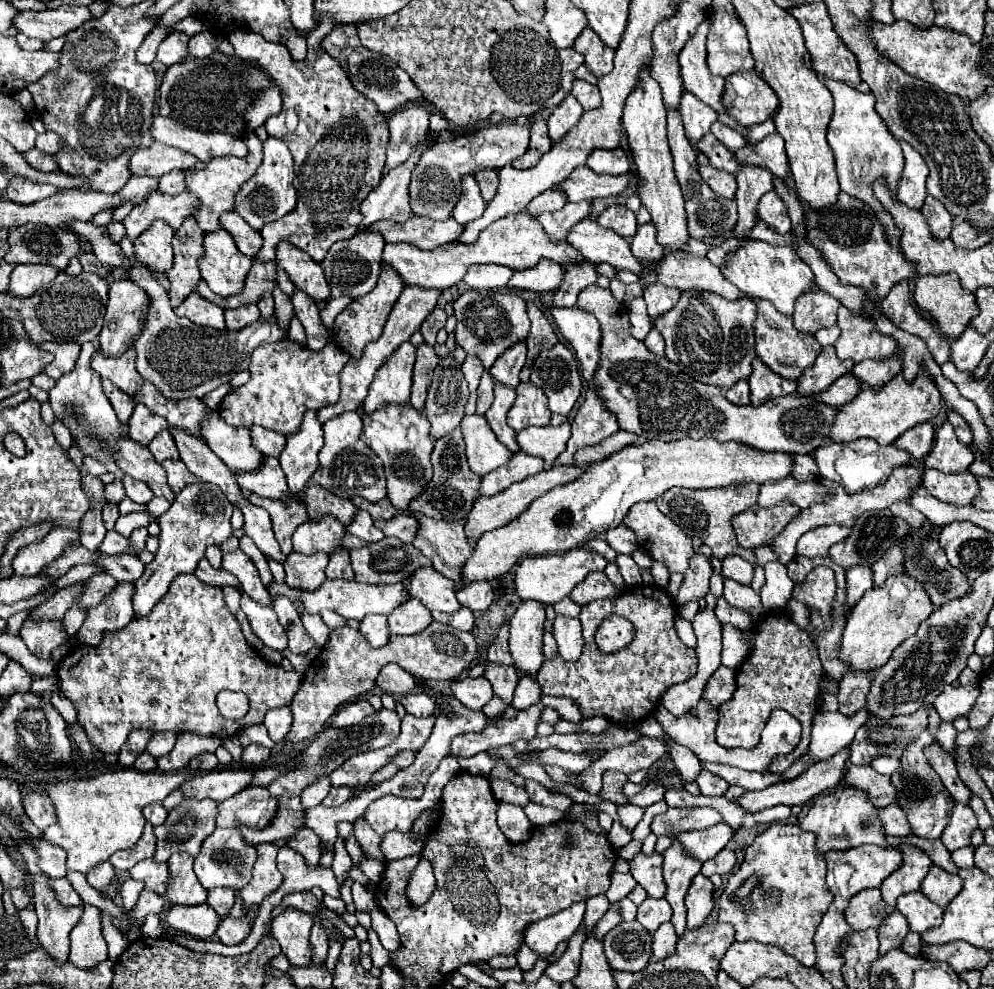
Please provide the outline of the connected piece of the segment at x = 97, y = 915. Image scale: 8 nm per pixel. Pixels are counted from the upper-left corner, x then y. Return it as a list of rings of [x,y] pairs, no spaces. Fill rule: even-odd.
[[[93,905],[83,907],[79,925],[71,931],[69,961],[77,969],[95,969],[107,959],[107,943],[101,935],[101,911]]]

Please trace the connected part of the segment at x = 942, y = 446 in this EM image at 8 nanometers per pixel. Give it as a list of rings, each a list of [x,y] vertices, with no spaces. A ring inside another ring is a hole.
[[[947,421],[937,431],[933,451],[925,457],[923,465],[925,469],[939,469],[943,473],[959,473],[959,471],[967,471],[973,459],[975,455],[971,447],[965,447],[957,441],[953,425]]]

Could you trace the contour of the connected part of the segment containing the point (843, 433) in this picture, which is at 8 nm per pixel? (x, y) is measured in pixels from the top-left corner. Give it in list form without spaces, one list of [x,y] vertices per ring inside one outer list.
[[[925,371],[919,373],[919,377],[913,383],[907,383],[903,375],[897,375],[881,391],[865,389],[853,401],[839,407],[829,431],[829,439],[835,443],[837,441],[849,443],[861,437],[869,437],[875,439],[879,445],[891,445],[907,429],[937,417],[939,409],[941,409],[941,395]]]

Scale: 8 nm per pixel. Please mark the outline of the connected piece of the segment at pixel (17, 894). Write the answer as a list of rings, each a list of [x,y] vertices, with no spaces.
[[[13,889],[11,891],[11,897],[13,897],[13,903],[15,907],[21,911],[21,909],[27,909],[31,905],[31,897],[23,891],[23,889]]]

